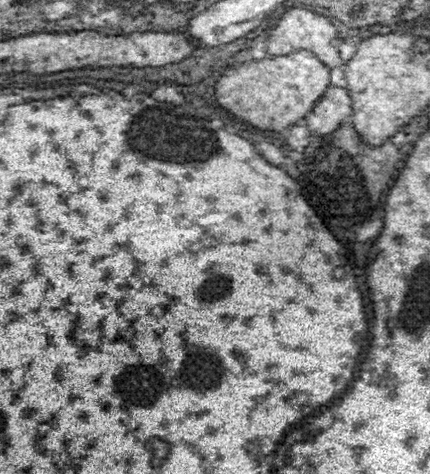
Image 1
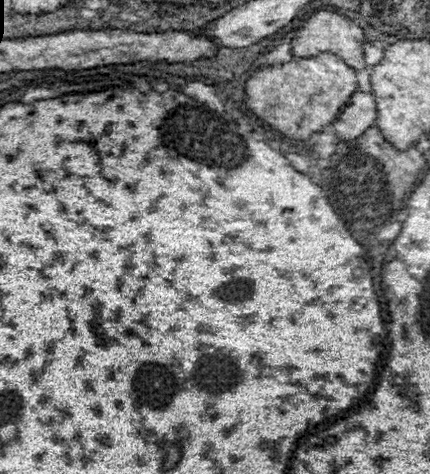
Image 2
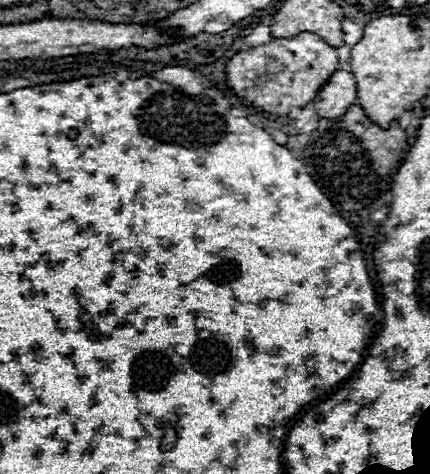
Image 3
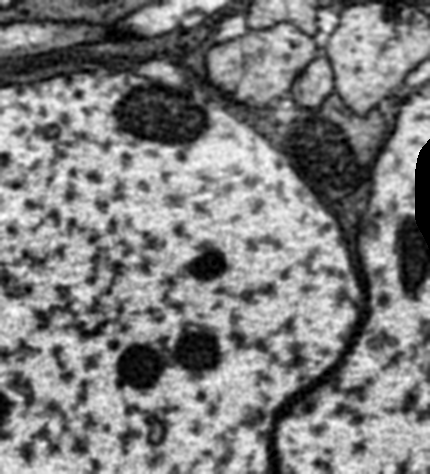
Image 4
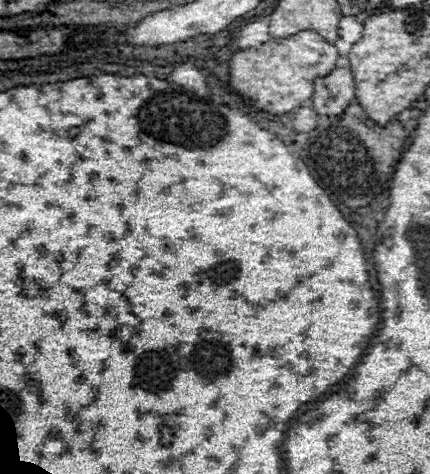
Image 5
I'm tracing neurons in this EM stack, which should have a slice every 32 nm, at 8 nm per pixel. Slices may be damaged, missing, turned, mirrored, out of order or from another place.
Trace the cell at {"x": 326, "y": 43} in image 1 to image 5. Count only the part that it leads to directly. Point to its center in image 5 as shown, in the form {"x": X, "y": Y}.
{"x": 302, "y": 9}

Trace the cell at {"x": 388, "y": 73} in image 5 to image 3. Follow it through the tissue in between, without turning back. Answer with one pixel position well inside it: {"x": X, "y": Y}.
{"x": 401, "y": 58}

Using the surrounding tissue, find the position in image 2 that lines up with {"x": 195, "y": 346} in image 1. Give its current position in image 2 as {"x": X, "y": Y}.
{"x": 210, "y": 347}

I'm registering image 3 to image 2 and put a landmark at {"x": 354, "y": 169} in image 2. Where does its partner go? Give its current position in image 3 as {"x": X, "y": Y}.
{"x": 336, "y": 147}

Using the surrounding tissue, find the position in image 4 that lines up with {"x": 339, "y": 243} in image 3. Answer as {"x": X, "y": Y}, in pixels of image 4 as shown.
{"x": 322, "y": 233}

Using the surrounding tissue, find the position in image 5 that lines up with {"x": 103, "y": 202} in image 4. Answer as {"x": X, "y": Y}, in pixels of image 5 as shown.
{"x": 121, "y": 205}

